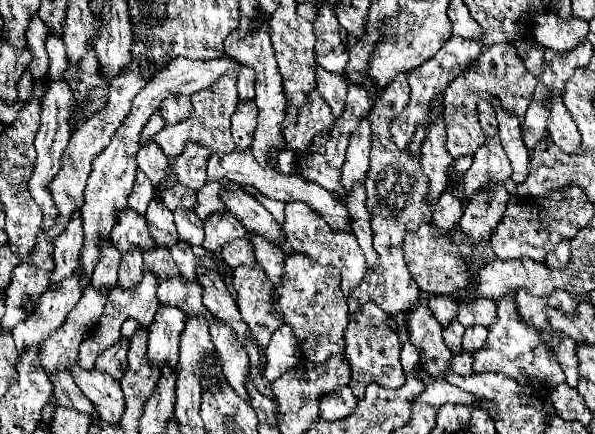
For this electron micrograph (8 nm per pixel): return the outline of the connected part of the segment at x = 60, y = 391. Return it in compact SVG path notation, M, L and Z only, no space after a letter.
M56 372L54 376L50 376L50 382L54 384L54 400L60 406L66 406L84 414L92 414L94 418L98 418L98 412L94 412L94 406L90 404L90 400L86 400L86 396L78 392L78 386L74 384L74 378L70 376L70 372Z

